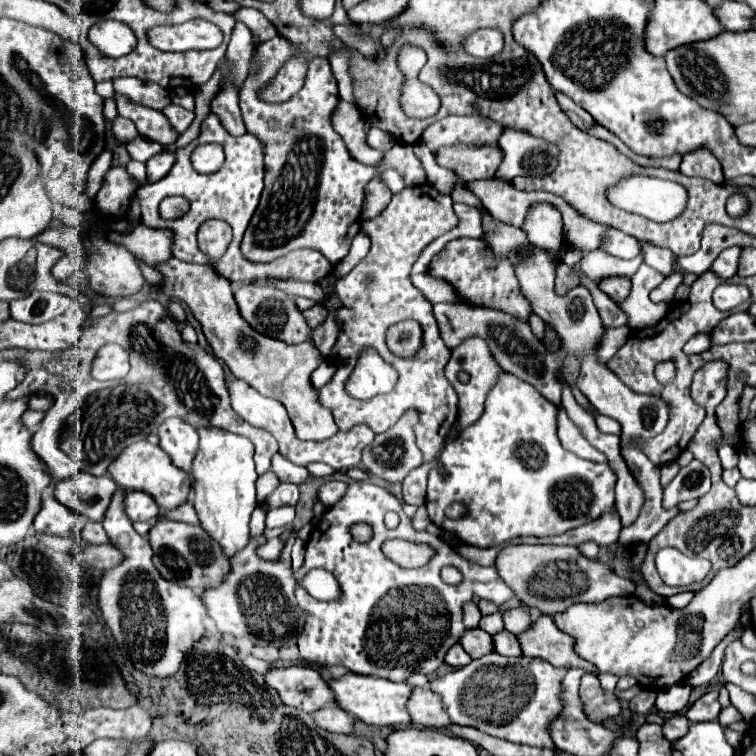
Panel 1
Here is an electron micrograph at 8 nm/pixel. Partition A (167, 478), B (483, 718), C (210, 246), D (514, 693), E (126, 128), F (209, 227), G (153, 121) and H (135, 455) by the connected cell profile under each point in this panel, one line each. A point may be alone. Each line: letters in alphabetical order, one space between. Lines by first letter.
A H
B D
C F
E
G

